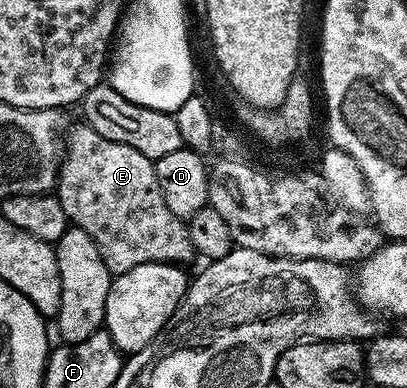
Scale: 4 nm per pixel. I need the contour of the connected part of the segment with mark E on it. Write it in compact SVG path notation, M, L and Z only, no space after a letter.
M79 122L73 128L65 136L65 155L59 166L57 195L68 221L74 227L85 230L89 238L93 238L107 269L112 274L118 274L149 262L187 266L190 260L194 261L196 255L189 242L186 223L177 219L169 211L169 206L165 206L165 198L161 198L161 190L157 187L155 161L145 158L145 154L138 150L133 150L133 146L101 138L101 134L88 128L86 123Z

